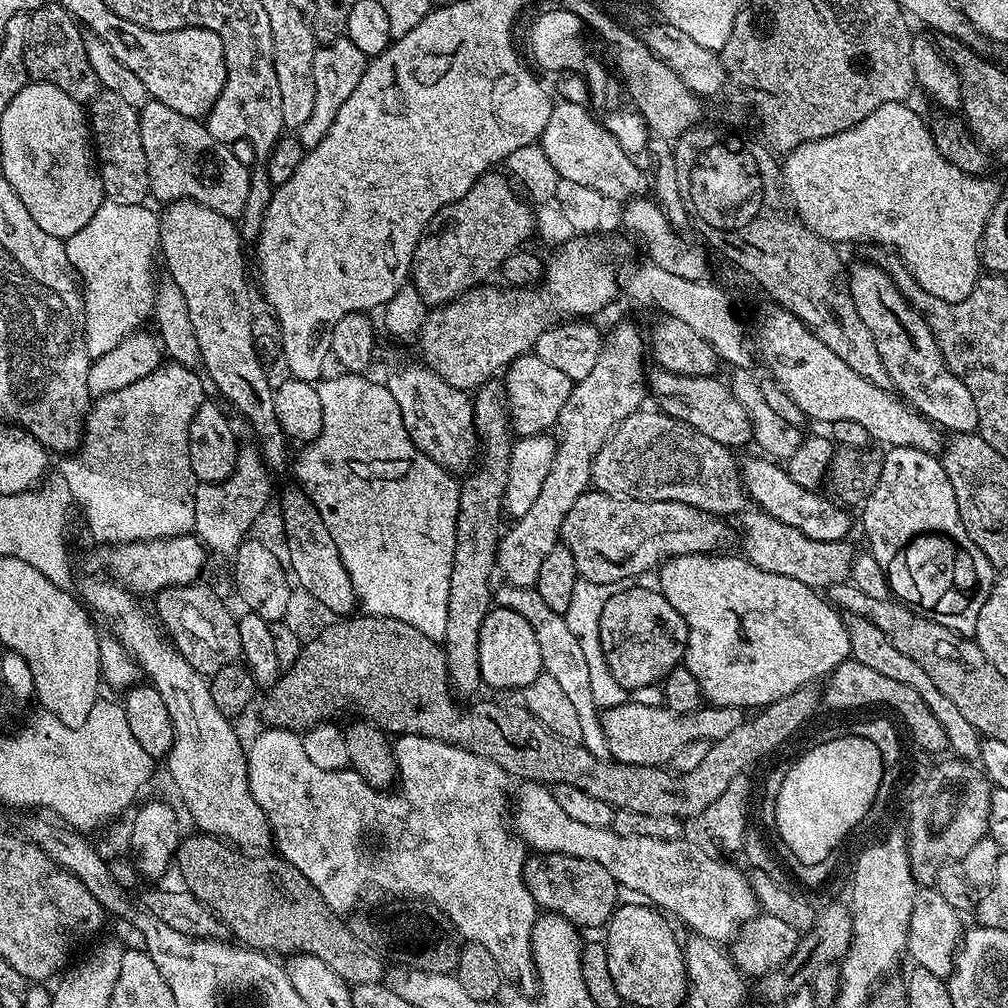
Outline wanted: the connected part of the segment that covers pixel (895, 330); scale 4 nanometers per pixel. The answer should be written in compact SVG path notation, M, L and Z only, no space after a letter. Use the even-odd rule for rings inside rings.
M876 264L851 265L848 273L850 294L854 298L854 306L858 306L858 318L866 322L866 330L874 334L878 354L882 354L882 362L888 371L889 381L907 401L910 401L925 419L932 421L941 429L950 428L951 433L976 432L979 429L978 406L974 406L974 394L963 382L948 369L940 343L932 332L932 327L921 313L900 293L900 288Z

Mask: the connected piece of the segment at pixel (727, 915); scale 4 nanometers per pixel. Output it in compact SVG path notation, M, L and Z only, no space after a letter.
M528 782L521 788L524 789L521 790L520 797L517 800L515 797L514 800L514 812L516 808L514 831L531 851L533 848L533 853L560 853L598 862L613 875L621 889L629 888L630 891L637 892L640 895L637 897L643 898L649 905L673 917L676 915L688 926L687 929L715 942L731 941L739 929L758 915L758 901L747 875L743 871L740 873L738 869L731 868L728 865L731 863L706 854L706 850L702 850L699 844L695 842L687 844L687 839L684 838L679 840L659 840L641 836L622 838L622 834L618 834L612 828L594 828L585 826L582 822L574 822L574 818L570 818L570 814L562 810L555 791L547 784Z

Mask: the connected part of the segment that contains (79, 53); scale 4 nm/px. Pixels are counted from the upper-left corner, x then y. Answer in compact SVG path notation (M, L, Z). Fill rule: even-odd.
M45 2L36 8L28 17L28 37L24 47L24 61L29 77L62 90L81 106L91 105L92 99L102 89L98 74L94 74L94 66L90 66L90 58L86 58L85 39L81 25L59 2Z

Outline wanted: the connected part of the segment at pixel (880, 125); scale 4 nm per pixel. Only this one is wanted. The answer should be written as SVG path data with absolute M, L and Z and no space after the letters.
M899 100L886 102L882 106L878 106L878 110L874 110L865 120L855 124L853 128L847 128L833 136L800 144L795 150L783 157L782 184L786 189L787 199L790 201L795 215L799 216L800 221L810 230L814 230L814 234L818 234L822 239L831 240L840 246L850 243L851 240L861 240L864 244L885 244L886 247L893 248L894 251L901 252L904 255L905 266L912 271L913 278L925 288L921 289L927 295L934 296L944 302L957 304L976 289L976 281L982 275L980 243L984 240L986 222L994 210L996 201L1001 199L1002 192L996 189L996 184L992 178L971 176L962 170L958 170L958 166L950 166L950 162L946 162L946 158L942 158L942 154L934 142L929 121L927 119L924 121L910 105L911 103Z

